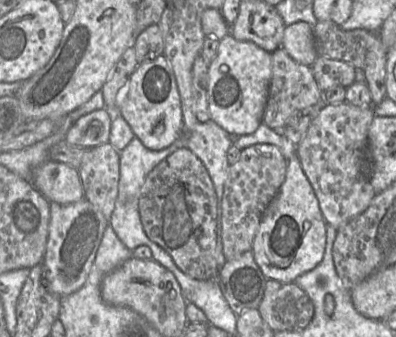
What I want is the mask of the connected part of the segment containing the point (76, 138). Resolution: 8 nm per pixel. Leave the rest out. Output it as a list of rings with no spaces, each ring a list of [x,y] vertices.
[[[107,109],[95,110],[72,124],[65,141],[86,150],[109,143],[111,123],[112,117]]]

